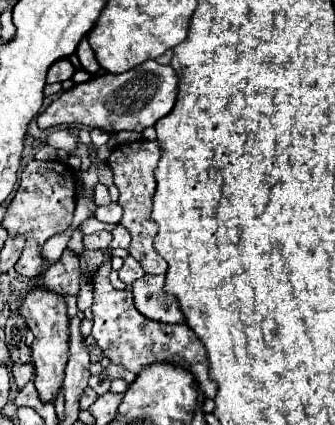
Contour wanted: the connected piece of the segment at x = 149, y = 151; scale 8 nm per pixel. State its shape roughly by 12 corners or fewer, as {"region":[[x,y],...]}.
{"region":[[157,142],[121,144],[109,166],[131,234],[129,254],[147,274],[165,274],[151,220]]}

